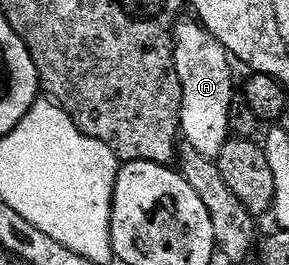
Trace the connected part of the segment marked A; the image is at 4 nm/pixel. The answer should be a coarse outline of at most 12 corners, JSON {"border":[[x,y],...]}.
{"border":[[201,23],[174,28],[181,138],[217,160],[231,138],[232,56]]}

